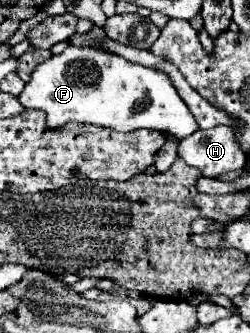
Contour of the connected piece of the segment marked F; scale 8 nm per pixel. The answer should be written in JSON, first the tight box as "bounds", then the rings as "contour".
{"bounds":[17,44,199,138],"contour":[[[71,44],[61,54],[47,58],[33,70],[31,80],[25,84],[17,100],[23,108],[45,110],[49,128],[79,122],[113,128],[117,132],[151,128],[177,138],[185,138],[199,128],[165,72],[133,64],[111,52]]]}

